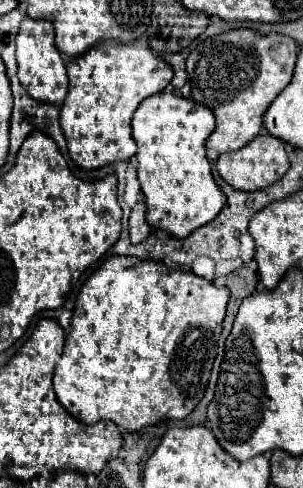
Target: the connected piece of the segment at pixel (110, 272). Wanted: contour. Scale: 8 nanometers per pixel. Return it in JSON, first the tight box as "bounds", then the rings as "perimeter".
{"bounds":[54,256,228,432],"perimeter":[[[110,256],[86,280],[76,298],[64,352],[54,370],[58,402],[84,424],[112,420],[130,432],[138,432],[162,418],[186,418],[204,396],[216,358],[216,342],[222,332],[228,296],[226,286],[218,288],[192,272],[170,270],[156,260]]]}

